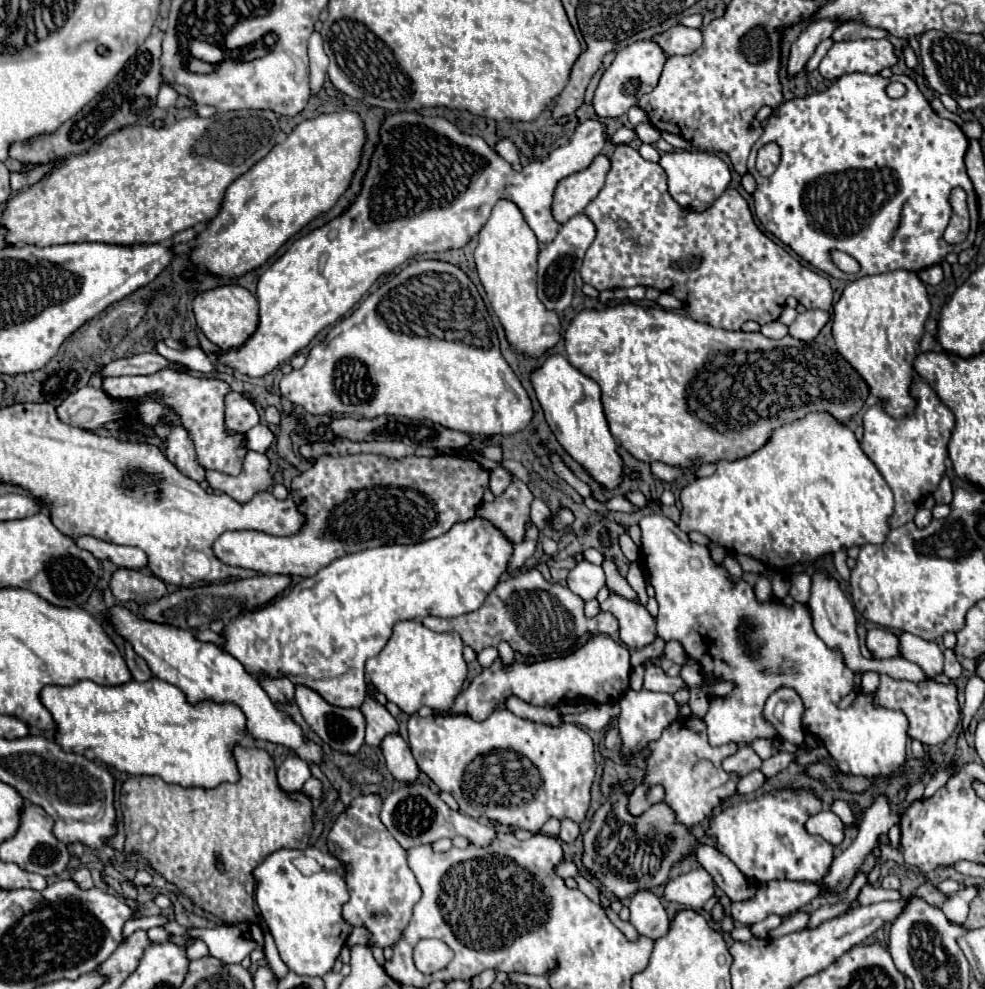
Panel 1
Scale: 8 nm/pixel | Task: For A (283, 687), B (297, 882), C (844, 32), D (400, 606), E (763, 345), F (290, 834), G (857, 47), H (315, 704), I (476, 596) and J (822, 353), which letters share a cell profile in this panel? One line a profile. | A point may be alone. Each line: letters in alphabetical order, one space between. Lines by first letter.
A
B
C
D I
E J
F
G
H

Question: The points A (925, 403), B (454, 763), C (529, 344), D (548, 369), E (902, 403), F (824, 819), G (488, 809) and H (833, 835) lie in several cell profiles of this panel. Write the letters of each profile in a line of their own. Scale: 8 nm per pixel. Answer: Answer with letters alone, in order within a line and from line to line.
A
B G
C
D
E
F H

